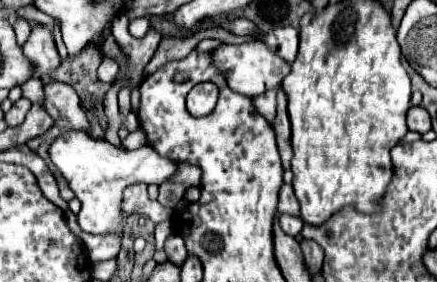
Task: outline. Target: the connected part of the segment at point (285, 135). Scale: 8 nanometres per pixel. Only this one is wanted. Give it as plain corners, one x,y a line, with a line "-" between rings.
278,88
278,114
274,120
274,130
276,130
276,142
280,148
280,158
284,170
290,170
290,160
292,160
291,146
291,125
288,122
288,112
286,112
286,94
282,88

